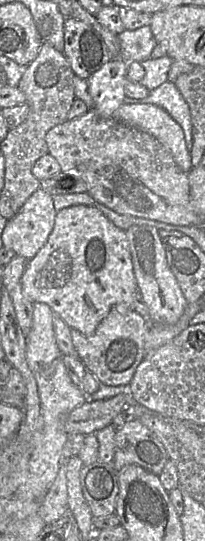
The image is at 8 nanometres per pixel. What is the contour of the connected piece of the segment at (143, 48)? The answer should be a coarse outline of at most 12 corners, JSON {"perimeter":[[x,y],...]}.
{"perimeter":[[149,26],[118,35],[119,58],[148,60],[157,45]]}

